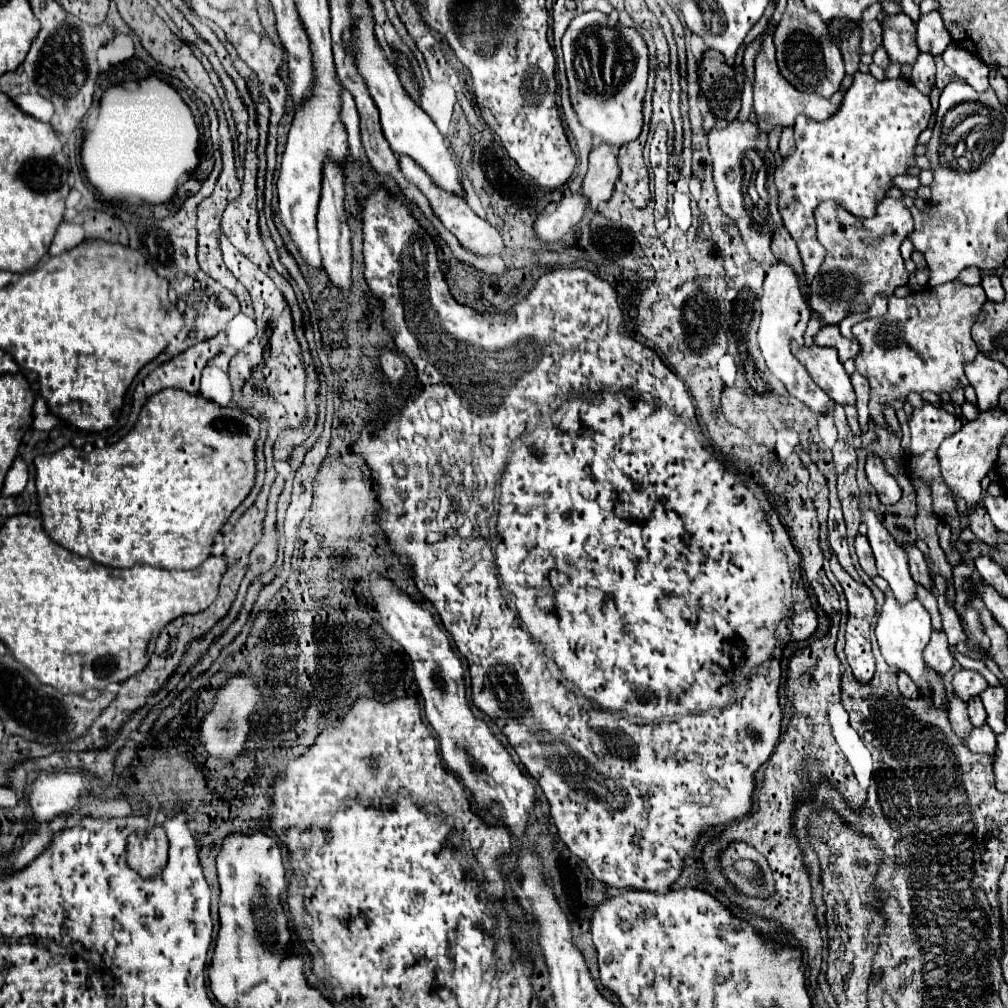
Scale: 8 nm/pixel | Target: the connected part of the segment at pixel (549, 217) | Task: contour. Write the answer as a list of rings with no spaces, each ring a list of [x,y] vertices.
[[[572,194],[570,198],[548,204],[536,218],[534,232],[546,244],[560,242],[582,220],[582,214],[584,200],[580,200],[580,194]]]

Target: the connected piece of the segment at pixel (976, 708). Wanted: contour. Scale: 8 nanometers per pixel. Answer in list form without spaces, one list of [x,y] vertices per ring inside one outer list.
[[[972,696],[972,700],[968,700],[968,714],[970,714],[970,722],[974,726],[982,726],[986,722],[986,712],[984,712],[984,706],[978,696]]]

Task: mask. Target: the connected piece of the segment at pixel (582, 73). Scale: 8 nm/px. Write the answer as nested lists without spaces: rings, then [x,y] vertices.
[[[586,12],[572,20],[562,36],[562,52],[570,88],[570,102],[580,124],[596,142],[626,146],[640,134],[642,100],[648,78],[648,48],[634,28],[610,24],[602,12]]]

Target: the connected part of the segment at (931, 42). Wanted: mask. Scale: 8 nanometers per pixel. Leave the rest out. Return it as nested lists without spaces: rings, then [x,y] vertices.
[[[936,10],[920,16],[920,20],[916,22],[916,28],[918,28],[916,44],[922,52],[930,52],[936,56],[936,54],[942,54],[944,48],[952,42],[942,22],[942,16]]]

